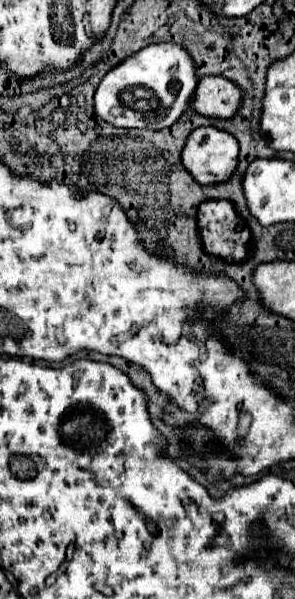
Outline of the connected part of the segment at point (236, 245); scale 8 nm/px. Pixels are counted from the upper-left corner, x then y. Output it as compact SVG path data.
M212 200L200 206L200 236L204 238L206 250L212 250L212 254L226 258L228 262L242 262L250 256L250 228L230 200Z

